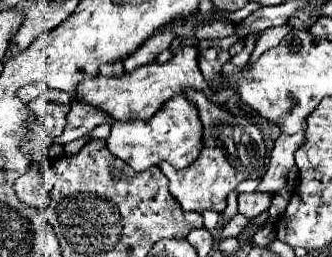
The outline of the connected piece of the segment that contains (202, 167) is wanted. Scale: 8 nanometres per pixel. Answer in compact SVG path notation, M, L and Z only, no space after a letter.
M186 87L182 91L190 103L198 107L200 121L204 125L204 135L202 135L202 151L198 159L188 165L186 169L176 171L168 163L160 163L160 171L168 177L170 181L170 193L172 197L182 205L184 211L218 211L222 213L226 209L226 197L232 189L238 187L240 181L244 179L258 179L264 173L264 161L266 161L266 147L262 141L262 133L258 131L256 125L252 125L246 117L234 115L222 107L216 107L208 101L208 97L202 91L196 91L192 87Z

